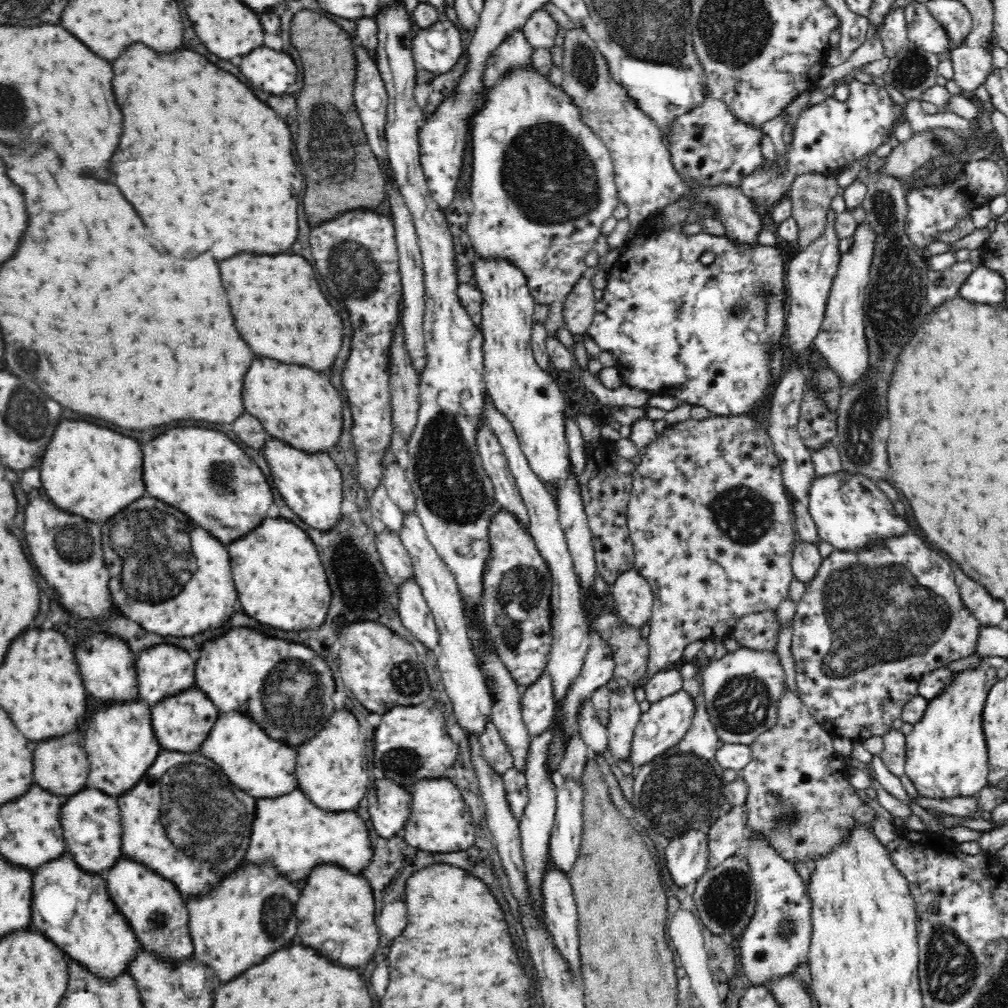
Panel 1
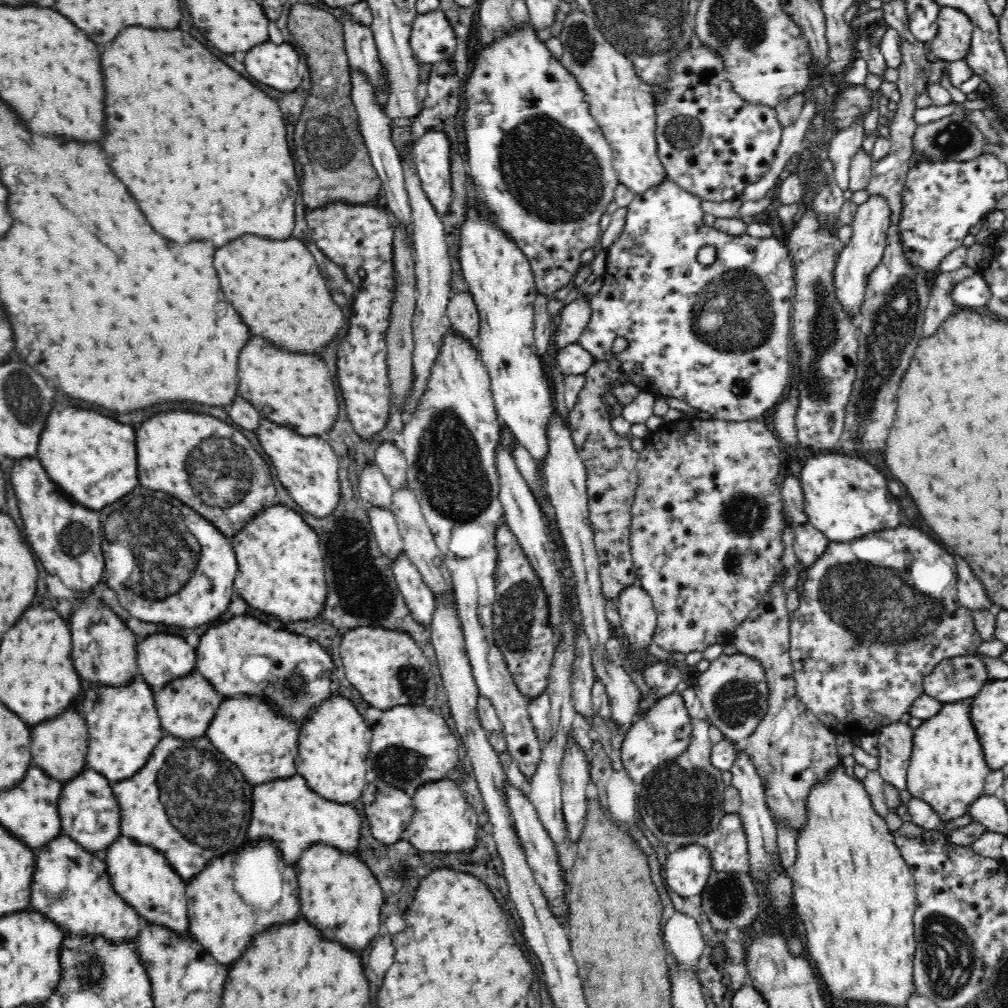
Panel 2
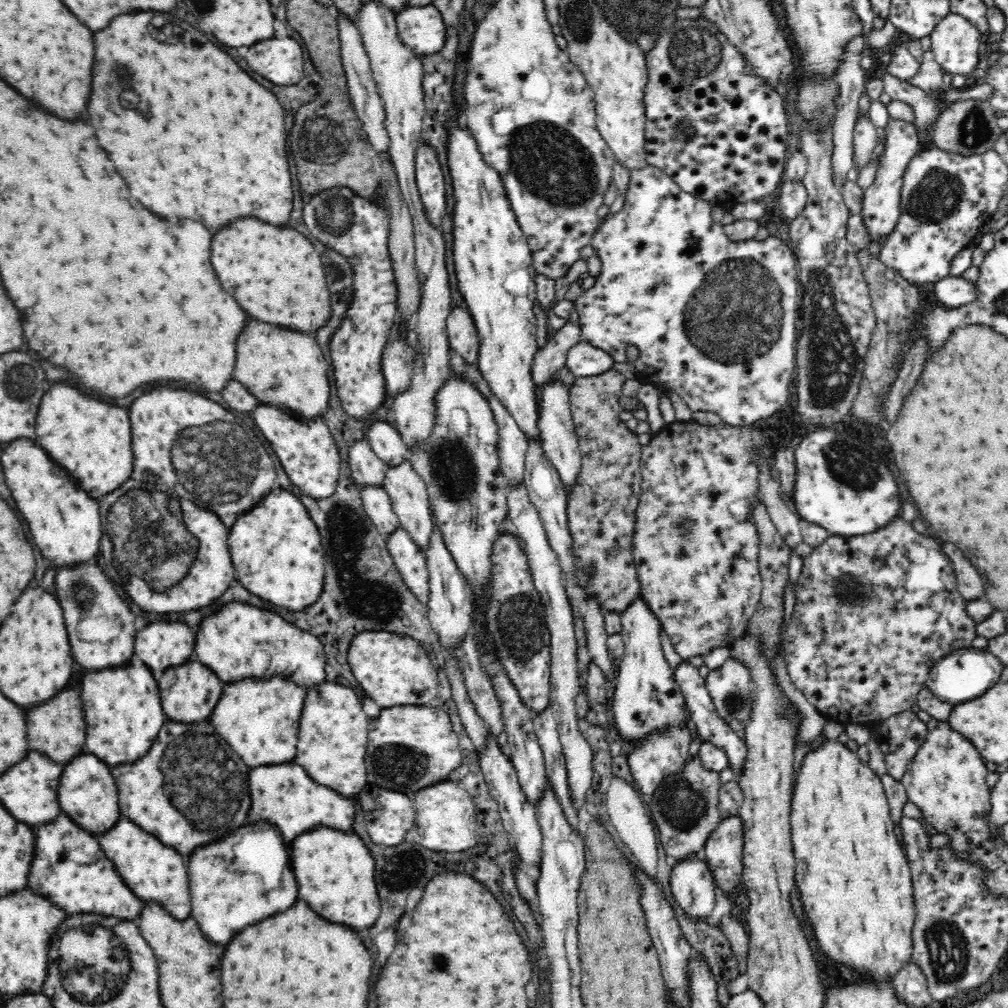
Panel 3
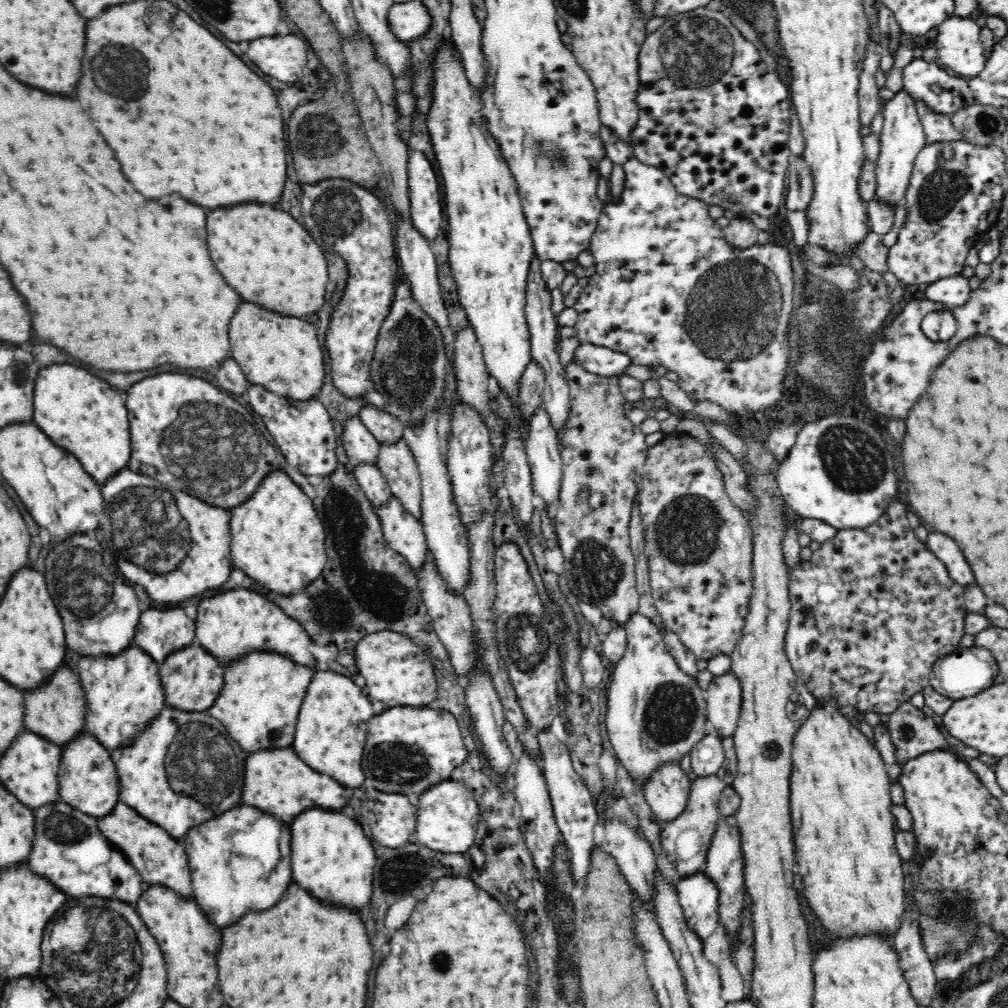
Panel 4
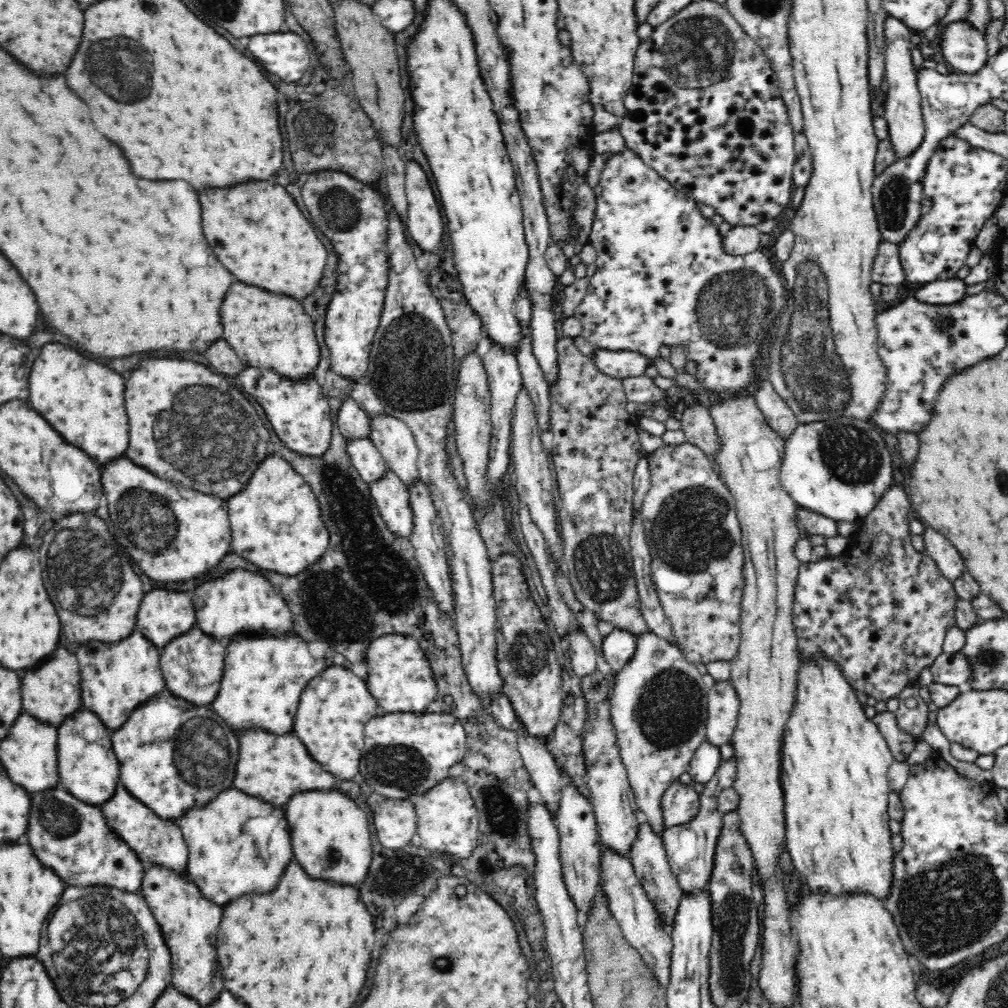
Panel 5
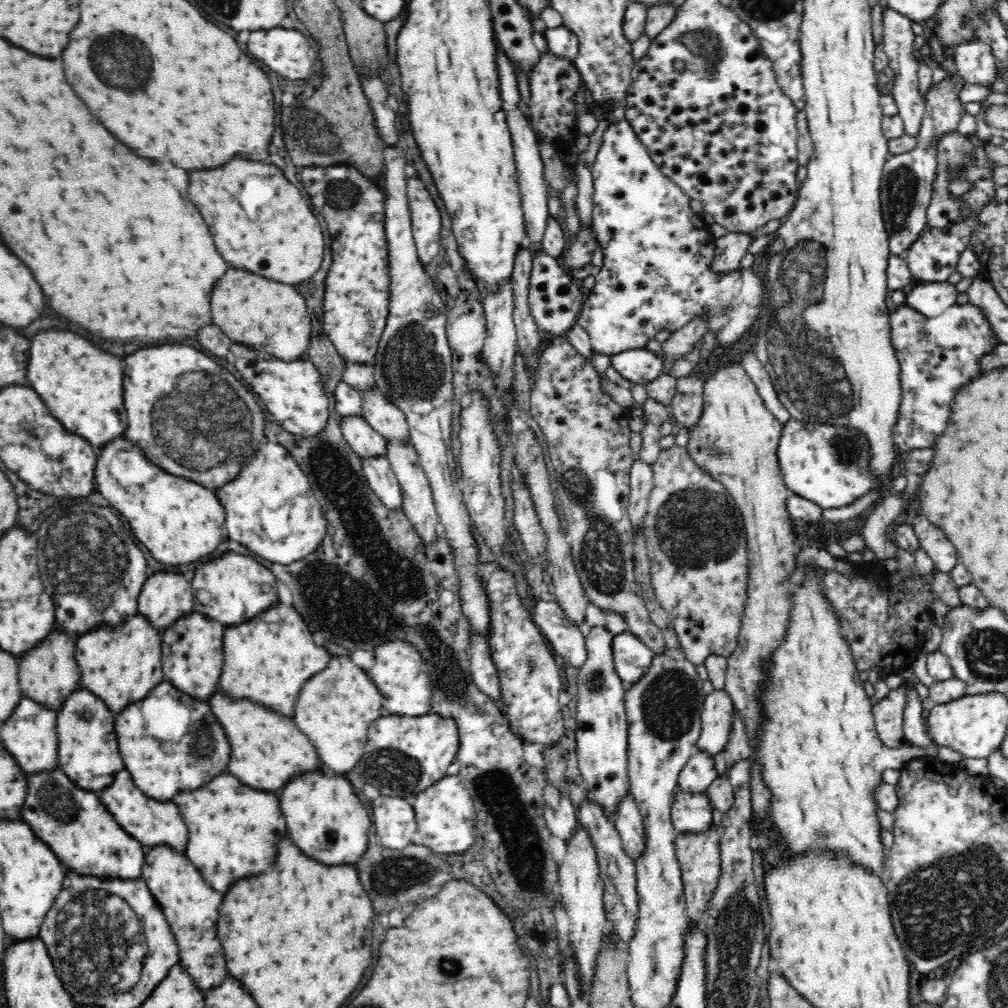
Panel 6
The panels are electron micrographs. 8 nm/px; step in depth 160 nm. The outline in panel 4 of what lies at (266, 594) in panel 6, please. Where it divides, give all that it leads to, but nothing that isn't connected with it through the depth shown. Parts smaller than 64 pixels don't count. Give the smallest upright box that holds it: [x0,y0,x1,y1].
[195,588,316,669]

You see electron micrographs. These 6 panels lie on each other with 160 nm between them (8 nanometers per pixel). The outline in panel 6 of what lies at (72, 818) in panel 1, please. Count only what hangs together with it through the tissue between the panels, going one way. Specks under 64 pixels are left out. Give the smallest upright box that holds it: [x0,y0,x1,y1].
[57,687,125,793]

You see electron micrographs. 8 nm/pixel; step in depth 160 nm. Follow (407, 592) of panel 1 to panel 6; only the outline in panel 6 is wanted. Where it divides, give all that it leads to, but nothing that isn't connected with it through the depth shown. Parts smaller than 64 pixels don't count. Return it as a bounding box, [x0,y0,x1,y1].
[362,456,403,512]

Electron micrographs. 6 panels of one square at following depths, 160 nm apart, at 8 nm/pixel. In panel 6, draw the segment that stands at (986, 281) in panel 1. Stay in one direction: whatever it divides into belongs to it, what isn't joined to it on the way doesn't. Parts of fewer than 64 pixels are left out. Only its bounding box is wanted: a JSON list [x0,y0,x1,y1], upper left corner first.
[905,282,959,318]

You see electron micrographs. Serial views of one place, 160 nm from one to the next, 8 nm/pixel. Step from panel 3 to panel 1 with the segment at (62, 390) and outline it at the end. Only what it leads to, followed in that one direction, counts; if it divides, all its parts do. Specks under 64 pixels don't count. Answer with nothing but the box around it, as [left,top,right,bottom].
[40,420,146,523]

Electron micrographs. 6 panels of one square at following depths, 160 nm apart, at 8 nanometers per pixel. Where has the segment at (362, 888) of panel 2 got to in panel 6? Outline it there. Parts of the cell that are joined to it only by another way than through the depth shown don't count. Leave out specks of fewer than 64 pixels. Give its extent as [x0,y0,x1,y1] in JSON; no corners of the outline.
[280,772,370,866]

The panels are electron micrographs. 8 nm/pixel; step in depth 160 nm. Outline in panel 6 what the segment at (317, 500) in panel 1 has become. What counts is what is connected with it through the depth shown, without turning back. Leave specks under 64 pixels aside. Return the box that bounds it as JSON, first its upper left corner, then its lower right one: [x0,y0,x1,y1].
[234,343,329,439]

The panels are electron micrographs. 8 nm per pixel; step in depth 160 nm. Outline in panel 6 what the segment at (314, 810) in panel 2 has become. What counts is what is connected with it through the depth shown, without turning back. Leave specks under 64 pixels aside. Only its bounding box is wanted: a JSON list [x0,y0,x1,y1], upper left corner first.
[210,692,320,792]

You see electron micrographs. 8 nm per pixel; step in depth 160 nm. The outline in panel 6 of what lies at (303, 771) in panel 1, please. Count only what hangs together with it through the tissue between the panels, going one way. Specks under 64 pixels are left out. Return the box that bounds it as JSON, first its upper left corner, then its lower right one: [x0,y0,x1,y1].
[296,656,382,772]

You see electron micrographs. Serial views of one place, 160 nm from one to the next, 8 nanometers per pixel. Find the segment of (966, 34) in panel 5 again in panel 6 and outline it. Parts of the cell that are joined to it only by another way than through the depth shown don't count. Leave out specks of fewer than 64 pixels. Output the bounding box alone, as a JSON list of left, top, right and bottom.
[953,40,999,86]

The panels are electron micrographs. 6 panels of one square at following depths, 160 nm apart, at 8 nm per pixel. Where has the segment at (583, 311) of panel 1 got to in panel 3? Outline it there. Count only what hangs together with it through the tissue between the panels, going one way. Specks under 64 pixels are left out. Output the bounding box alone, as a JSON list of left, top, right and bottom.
[532,318,582,386]

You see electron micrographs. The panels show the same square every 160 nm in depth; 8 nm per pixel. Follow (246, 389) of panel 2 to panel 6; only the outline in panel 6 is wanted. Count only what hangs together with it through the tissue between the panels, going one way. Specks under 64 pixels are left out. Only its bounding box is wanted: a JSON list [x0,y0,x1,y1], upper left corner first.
[212,266,311,363]

